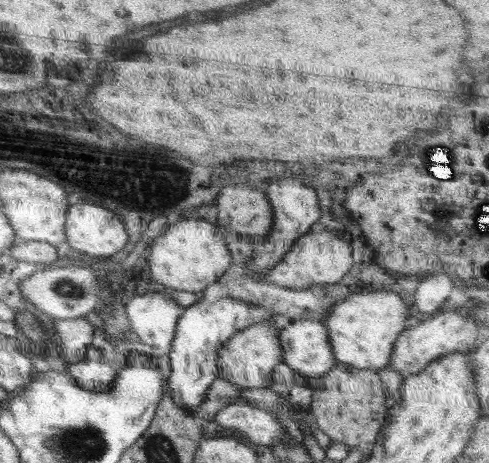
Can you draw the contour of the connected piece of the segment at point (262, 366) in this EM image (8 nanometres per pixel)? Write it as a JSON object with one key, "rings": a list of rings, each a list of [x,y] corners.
{"rings":[[[278,316],[277,320],[258,322],[236,332],[225,344],[217,355],[218,376],[239,385],[243,389],[250,387],[269,388],[273,384],[272,373],[274,366],[282,362],[282,347],[280,346],[279,333],[292,319]]]}

